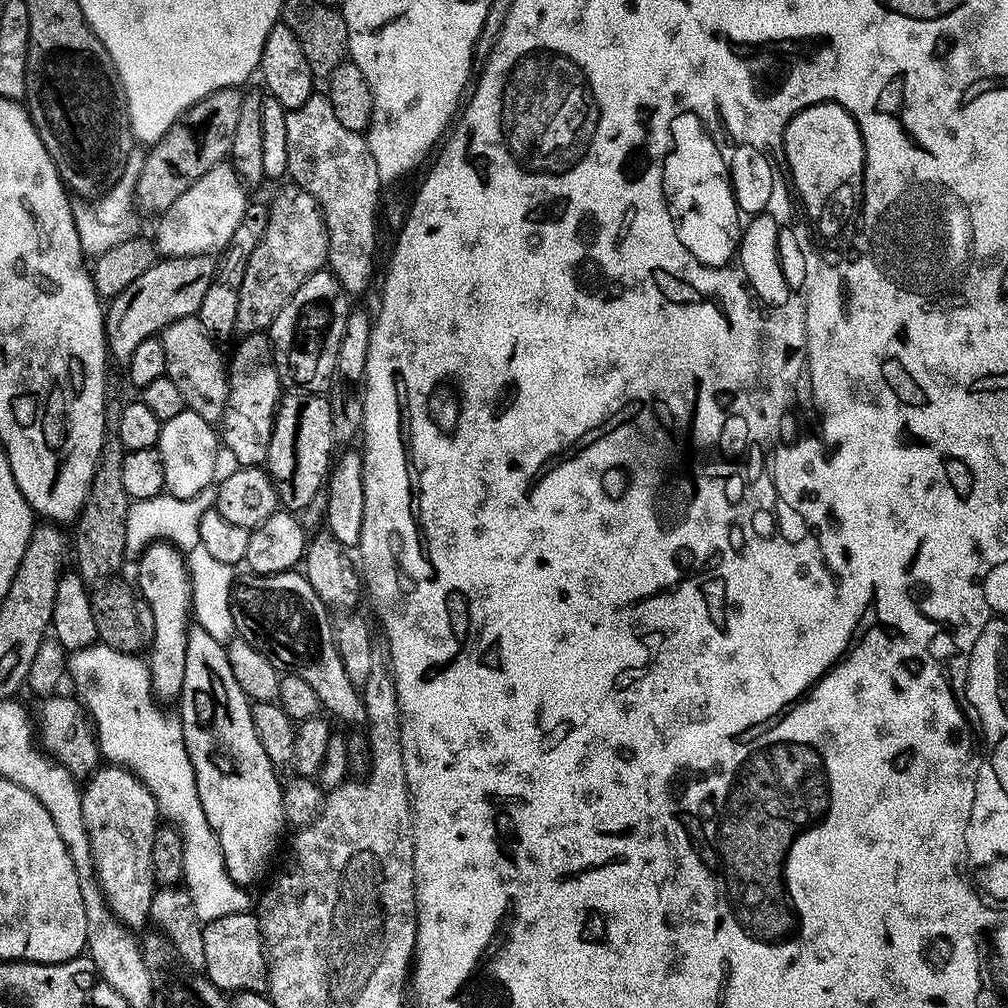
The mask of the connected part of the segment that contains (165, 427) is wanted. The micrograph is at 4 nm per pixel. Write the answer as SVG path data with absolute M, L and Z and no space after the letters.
M186 410L161 423L158 447L167 495L172 495L176 500L195 501L195 496L211 482L212 475L216 472L217 429L197 412Z

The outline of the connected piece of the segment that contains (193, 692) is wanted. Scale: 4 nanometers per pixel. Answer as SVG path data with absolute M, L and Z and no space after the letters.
M194 624L187 632L185 673L182 690L177 697L180 704L178 723L187 753L195 770L195 785L198 786L199 801L219 840L223 851L224 869L238 886L249 886L266 870L268 862L278 844L282 828L286 826L282 806L283 785L278 782L278 772L268 759L262 742L254 730L252 707L248 696L238 686L230 668L227 647L223 641L211 638L204 627Z

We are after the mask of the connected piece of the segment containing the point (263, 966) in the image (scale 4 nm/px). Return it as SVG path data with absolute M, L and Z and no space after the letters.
M251 911L226 914L204 924L202 947L206 962L202 969L206 979L225 994L237 992L264 992L268 987L268 961L264 950L264 939L260 937L260 923Z

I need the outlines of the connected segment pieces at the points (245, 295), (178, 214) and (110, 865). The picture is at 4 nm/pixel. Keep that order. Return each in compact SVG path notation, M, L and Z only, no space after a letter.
M287 186L268 204L268 225L254 246L254 254L246 262L246 270L242 274L242 286L238 290L238 316L236 332L240 334L260 334L271 329L274 318L282 306L310 278L310 274L321 271L328 263L328 231L324 225L324 216L320 212L318 202L306 190L295 186Z
M218 163L210 168L159 215L154 239L157 253L166 258L201 256L227 247L245 216L248 198L244 191L245 187L231 163Z
M108 762L97 767L87 777L86 783L80 793L80 801L82 818L88 826L96 882L113 916L125 928L137 930L150 920L154 891L150 854L154 850L160 810L148 787L130 769L118 764Z

